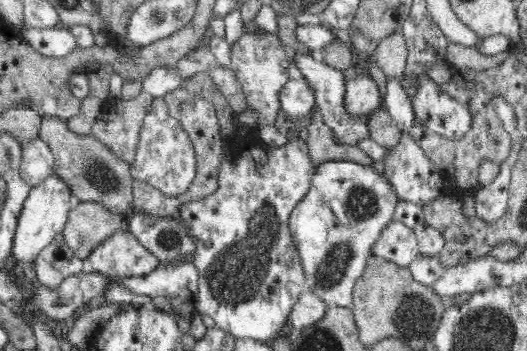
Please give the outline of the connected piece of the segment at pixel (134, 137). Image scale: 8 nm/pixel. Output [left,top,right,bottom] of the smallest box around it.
[92,91,154,166]

